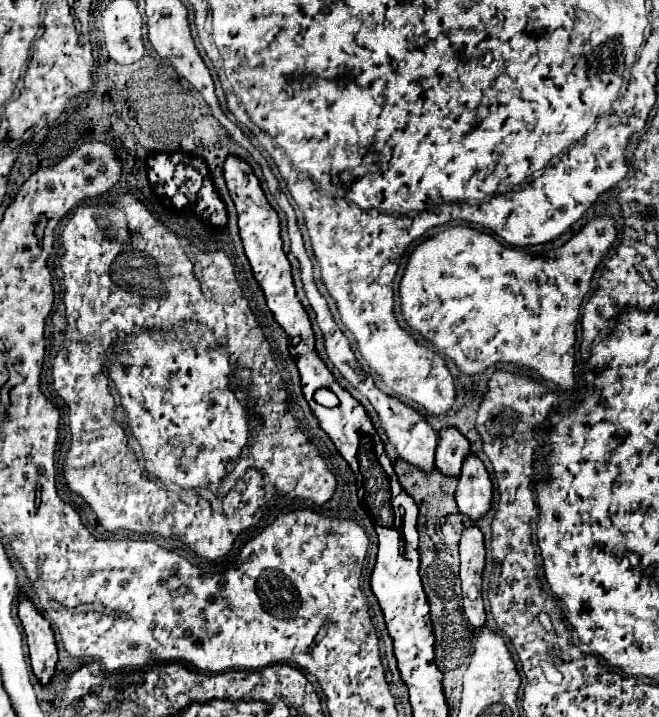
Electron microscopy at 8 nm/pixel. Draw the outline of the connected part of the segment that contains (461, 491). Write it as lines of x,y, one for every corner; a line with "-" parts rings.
469,455
469,459
465,459
463,463
459,485
455,491
459,511
475,523
491,509
491,499
493,499
493,483
489,479
489,473
475,455

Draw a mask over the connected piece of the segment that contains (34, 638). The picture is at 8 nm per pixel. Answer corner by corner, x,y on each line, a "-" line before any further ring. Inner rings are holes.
19,595
19,619
27,637
33,675
39,679
41,685
49,685
57,665
57,647
53,629
49,621
43,619
33,607
33,603
23,595

